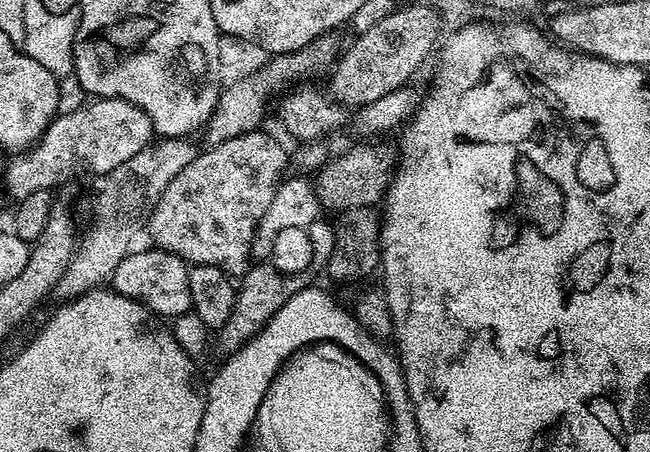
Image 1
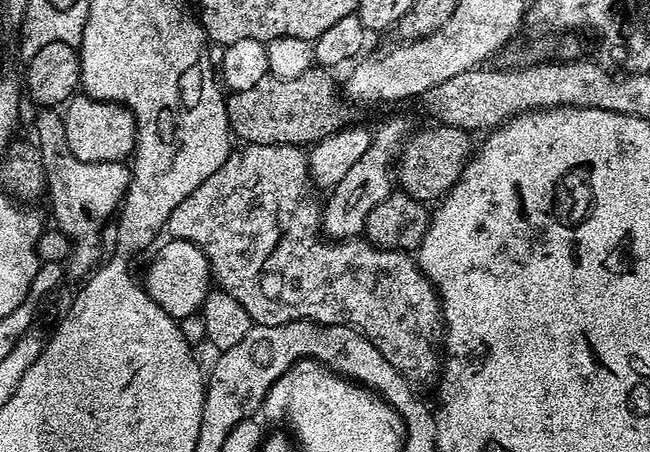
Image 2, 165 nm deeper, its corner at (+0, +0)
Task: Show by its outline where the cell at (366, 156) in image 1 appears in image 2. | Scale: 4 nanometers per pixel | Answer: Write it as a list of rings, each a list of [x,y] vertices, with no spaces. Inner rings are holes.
[[[439,122],[431,126],[433,128],[420,128],[416,133],[413,131],[405,139],[398,155],[399,191],[423,202],[435,201],[455,186],[457,180],[463,176],[464,165],[468,163],[474,148],[474,140],[472,144],[471,138],[468,137],[471,135],[465,129]]]

